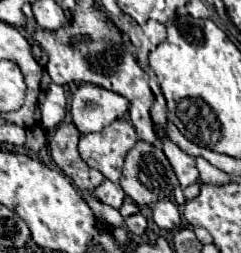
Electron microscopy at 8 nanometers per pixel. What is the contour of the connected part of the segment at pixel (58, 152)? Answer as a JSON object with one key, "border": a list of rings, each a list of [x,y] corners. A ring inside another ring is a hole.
{"border":[[[65,122],[59,124],[57,130],[51,134],[49,138],[49,152],[53,162],[57,164],[57,168],[79,188],[79,190],[87,190],[93,192],[101,182],[103,182],[103,174],[99,170],[89,168],[79,152],[77,152],[77,140],[79,140],[79,130],[75,128],[73,122]]]}

